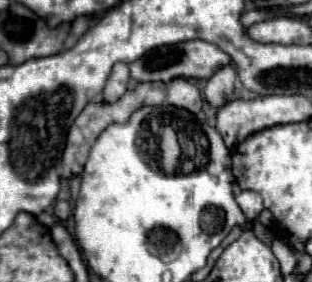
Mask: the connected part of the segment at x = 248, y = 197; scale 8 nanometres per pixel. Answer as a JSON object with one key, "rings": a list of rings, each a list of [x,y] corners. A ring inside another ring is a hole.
{"rings":[[[241,191],[237,197],[235,197],[239,209],[243,211],[243,215],[247,219],[257,219],[257,215],[263,211],[263,201],[261,201],[261,195],[259,193],[253,193],[253,191]]]}

